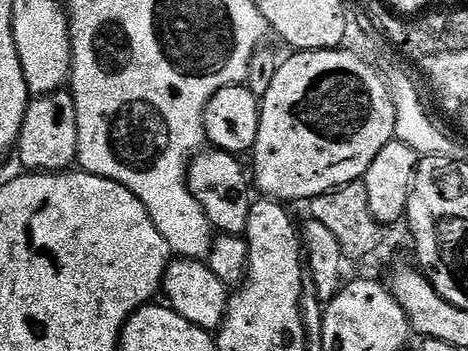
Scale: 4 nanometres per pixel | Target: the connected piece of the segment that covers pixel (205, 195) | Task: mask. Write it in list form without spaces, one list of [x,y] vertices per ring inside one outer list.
[[[203,150],[192,156],[187,166],[187,189],[193,198],[197,198],[212,229],[224,236],[243,236],[246,233],[253,203],[253,188],[248,173],[246,176],[242,166],[235,160],[238,159],[229,152]]]

